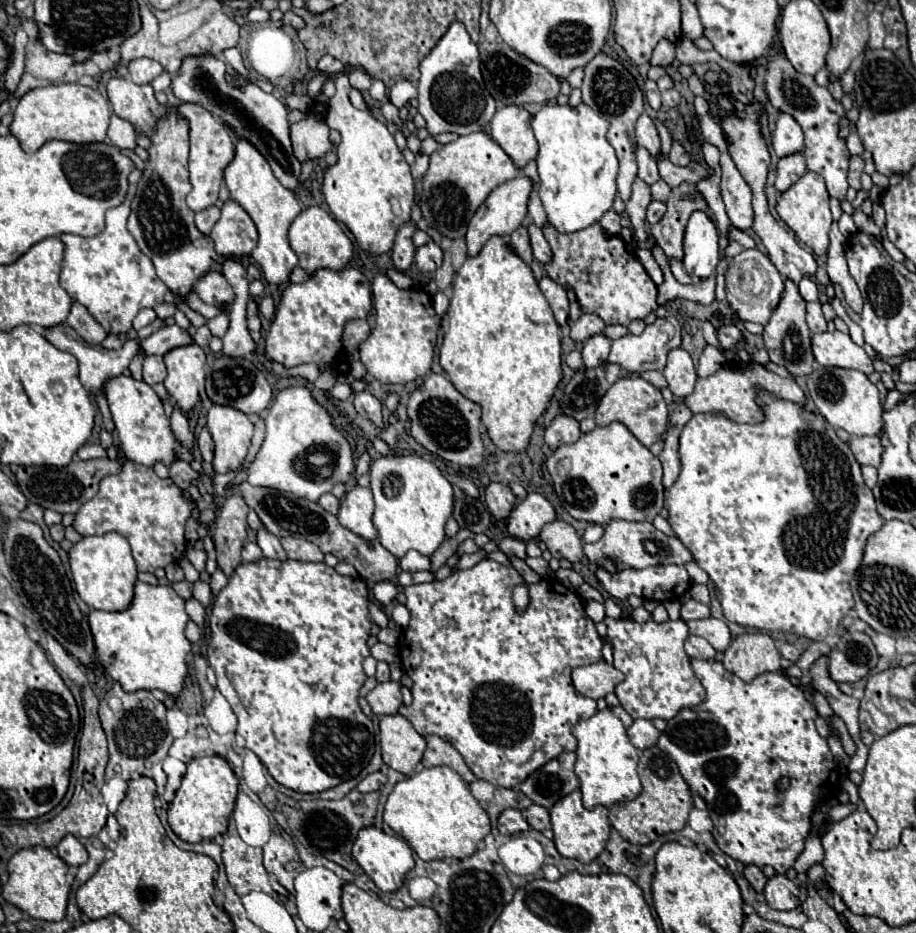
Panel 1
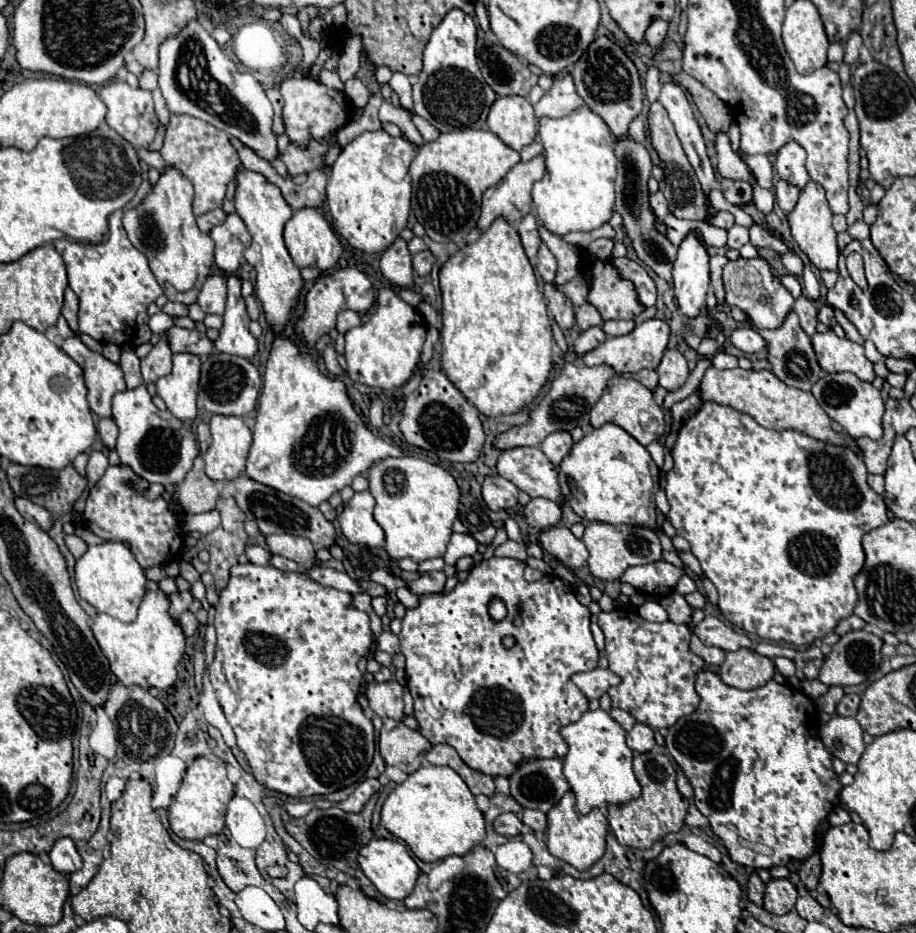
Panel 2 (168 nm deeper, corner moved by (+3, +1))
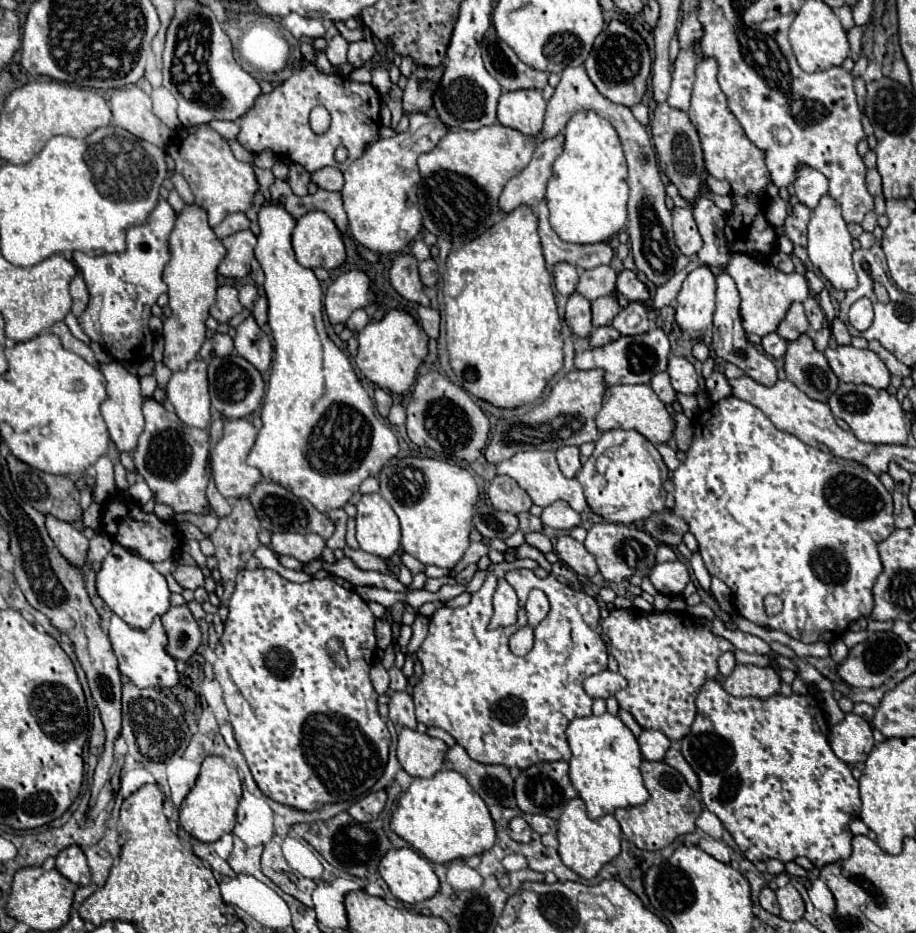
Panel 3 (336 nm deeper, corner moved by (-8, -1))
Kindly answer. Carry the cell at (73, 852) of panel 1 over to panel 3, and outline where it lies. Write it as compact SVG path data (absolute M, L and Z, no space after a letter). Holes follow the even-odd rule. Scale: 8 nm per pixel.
M72 845L64 851L58 853L56 857L56 869L66 877L70 879L72 883L84 887L90 883L90 869L88 869L88 861L86 861L86 855L82 853L80 847Z

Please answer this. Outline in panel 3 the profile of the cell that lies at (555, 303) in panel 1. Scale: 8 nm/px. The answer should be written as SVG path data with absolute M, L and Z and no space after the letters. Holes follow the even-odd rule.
M572 293L566 303L566 323L578 337L588 337L592 333L590 321L590 301L580 293Z

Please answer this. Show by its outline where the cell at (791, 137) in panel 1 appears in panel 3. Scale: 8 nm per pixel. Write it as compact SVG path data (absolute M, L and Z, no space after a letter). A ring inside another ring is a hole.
M800 167L794 181L794 191L800 203L804 203L808 209L816 209L820 197L828 193L828 179L812 167Z

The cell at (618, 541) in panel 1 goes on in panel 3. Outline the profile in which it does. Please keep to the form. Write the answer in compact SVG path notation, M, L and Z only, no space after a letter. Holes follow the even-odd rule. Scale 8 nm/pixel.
M594 523L588 529L588 535L584 539L584 547L596 557L600 573L614 583L620 583L622 579L632 577L634 573L644 575L650 567L656 565L656 549L658 543L644 533L642 529L620 525L620 523Z

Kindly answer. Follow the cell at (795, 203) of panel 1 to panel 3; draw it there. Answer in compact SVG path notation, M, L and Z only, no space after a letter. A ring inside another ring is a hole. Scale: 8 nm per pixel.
M824 195L818 203L818 207L812 211L812 219L808 223L808 257L814 267L822 271L822 275L832 283L834 289L850 291L856 287L856 271L852 267L852 237L848 233L848 227L842 219L840 205L830 197Z

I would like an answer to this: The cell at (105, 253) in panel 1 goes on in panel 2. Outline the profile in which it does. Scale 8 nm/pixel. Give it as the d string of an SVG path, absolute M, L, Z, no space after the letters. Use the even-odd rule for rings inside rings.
M121 209L109 215L109 239L105 243L79 243L71 239L53 243L65 261L69 287L79 297L79 331L101 343L115 343L119 347L131 343L135 337L137 313L145 311L163 293L145 255L127 239L121 215Z

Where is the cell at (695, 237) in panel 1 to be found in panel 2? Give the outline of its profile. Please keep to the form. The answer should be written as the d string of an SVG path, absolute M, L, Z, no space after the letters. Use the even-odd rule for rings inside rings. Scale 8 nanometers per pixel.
M693 229L681 241L673 265L673 287L683 315L699 315L699 309L705 305L709 283L709 253L699 233Z

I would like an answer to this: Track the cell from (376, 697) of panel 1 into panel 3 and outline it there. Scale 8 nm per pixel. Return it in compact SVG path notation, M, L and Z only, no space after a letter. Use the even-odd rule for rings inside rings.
M396 691L390 701L388 701L388 707L390 707L390 721L394 725L400 725L400 727L408 727L408 729L416 729L416 717L414 717L414 701L408 693L404 691Z

